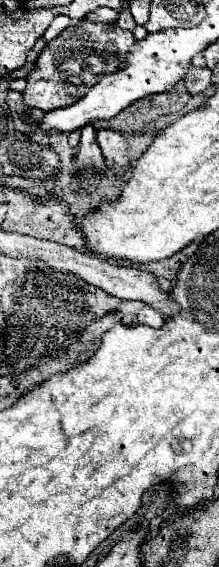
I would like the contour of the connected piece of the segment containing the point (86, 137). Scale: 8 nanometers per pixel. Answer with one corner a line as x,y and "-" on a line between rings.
89,123
81,129
81,143
79,143
79,157
75,163
75,169
103,169
103,155
95,141
95,127

